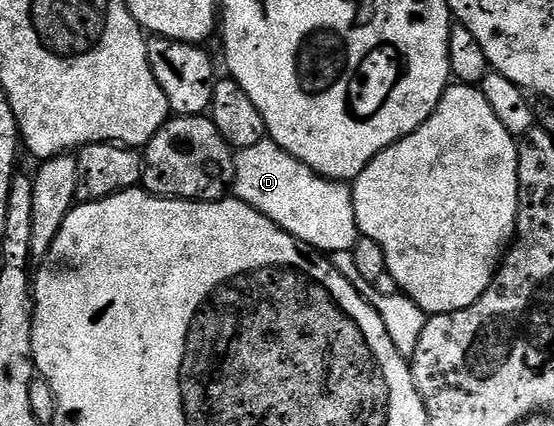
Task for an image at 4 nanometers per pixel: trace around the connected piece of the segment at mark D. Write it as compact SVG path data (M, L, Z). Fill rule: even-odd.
M270 140L258 142L253 148L235 154L234 197L249 204L270 225L280 226L294 241L303 242L327 256L354 250L361 237L351 192L348 183L323 178Z

